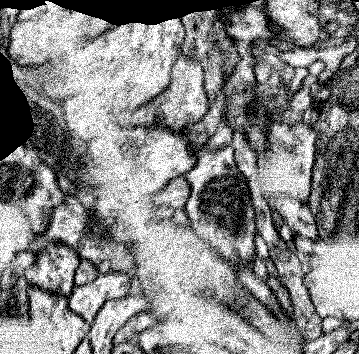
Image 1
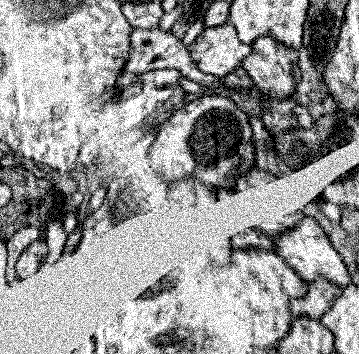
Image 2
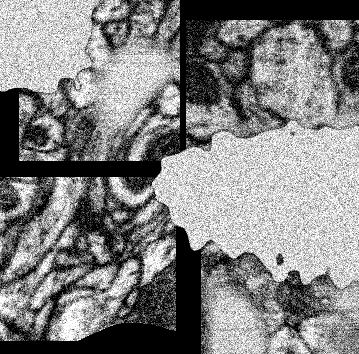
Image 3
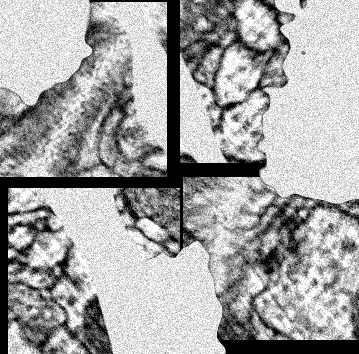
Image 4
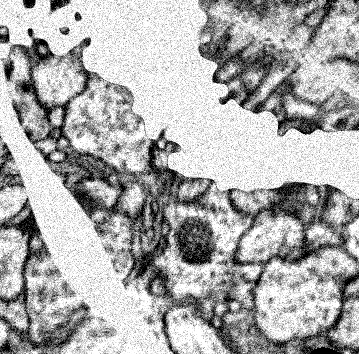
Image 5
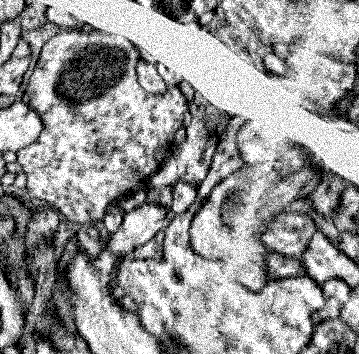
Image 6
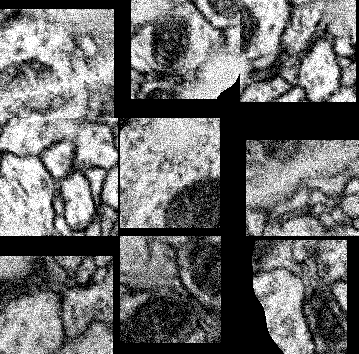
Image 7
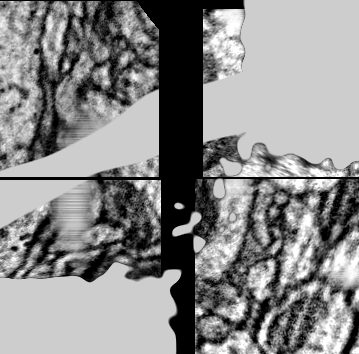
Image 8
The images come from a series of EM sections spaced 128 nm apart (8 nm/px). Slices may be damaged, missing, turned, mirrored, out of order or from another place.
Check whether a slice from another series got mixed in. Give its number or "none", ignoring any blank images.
8

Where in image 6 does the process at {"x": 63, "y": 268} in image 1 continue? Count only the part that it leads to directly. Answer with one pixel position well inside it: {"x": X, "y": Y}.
{"x": 331, "y": 79}

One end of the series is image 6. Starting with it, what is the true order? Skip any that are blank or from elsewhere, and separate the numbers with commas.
6, 5, 2, 7, 4, 3, 1

